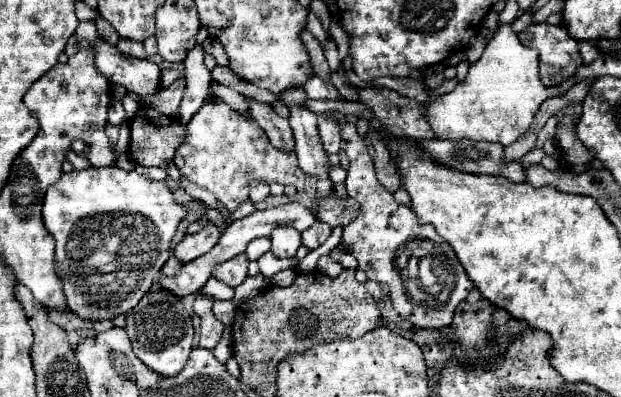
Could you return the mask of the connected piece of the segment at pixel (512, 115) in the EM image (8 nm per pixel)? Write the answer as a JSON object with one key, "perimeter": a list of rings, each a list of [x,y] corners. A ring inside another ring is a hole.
{"perimeter":[[[508,23],[494,33],[482,57],[470,65],[466,79],[452,93],[426,103],[426,113],[436,139],[472,139],[510,145],[528,131],[536,111],[548,97],[562,95],[574,84],[572,76],[555,87],[544,87],[538,75],[536,49],[524,47]]]}

